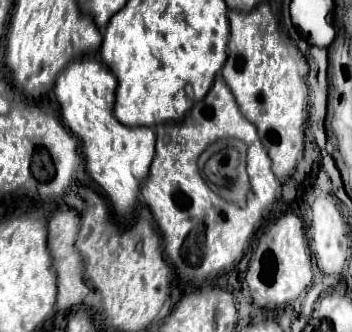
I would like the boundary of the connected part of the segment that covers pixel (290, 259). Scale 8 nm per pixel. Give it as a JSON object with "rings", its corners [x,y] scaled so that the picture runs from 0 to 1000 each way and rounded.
{"rings":[[[801,648],[733,726],[710,774],[699,852],[722,919],[733,925],[795,925],[830,913],[886,852],[886,768],[869,720],[864,678],[847,648]]]}

